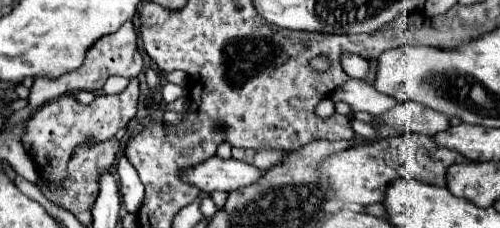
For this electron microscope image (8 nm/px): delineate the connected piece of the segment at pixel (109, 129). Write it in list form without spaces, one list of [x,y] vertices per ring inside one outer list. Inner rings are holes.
[[[136,77],[130,79],[128,87],[122,93],[96,95],[96,99],[86,107],[76,103],[70,95],[64,95],[56,101],[42,105],[28,119],[26,135],[24,135],[26,151],[34,157],[42,179],[62,181],[66,177],[66,165],[70,161],[74,147],[86,139],[96,139],[96,141],[112,139],[136,115],[136,107],[138,107],[138,79]]]

